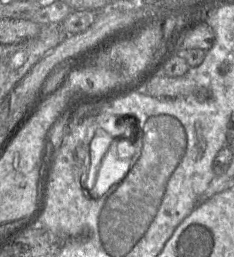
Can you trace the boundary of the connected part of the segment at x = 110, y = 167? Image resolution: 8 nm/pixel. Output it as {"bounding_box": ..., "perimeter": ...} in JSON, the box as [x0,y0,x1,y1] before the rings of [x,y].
{"bounding_box":[89,136,126,198],"perimeter":[[[121,136],[114,137],[110,148],[101,159],[95,184],[89,190],[93,198],[99,198],[104,195],[112,185],[118,183],[124,177],[122,168],[125,166],[126,159],[120,159],[117,156],[117,142],[120,139],[122,139]]]}

